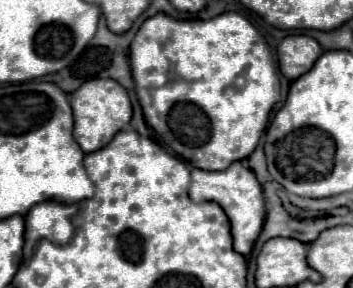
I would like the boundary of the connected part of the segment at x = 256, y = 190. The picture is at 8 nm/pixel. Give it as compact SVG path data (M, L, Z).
M235 161L225 171L203 171L203 169L191 169L191 189L189 197L199 201L215 201L223 207L231 221L231 235L233 235L233 249L241 255L249 255L253 249L255 239L261 233L263 221L265 221L265 201L263 201L263 189L255 177L255 173L241 161Z

